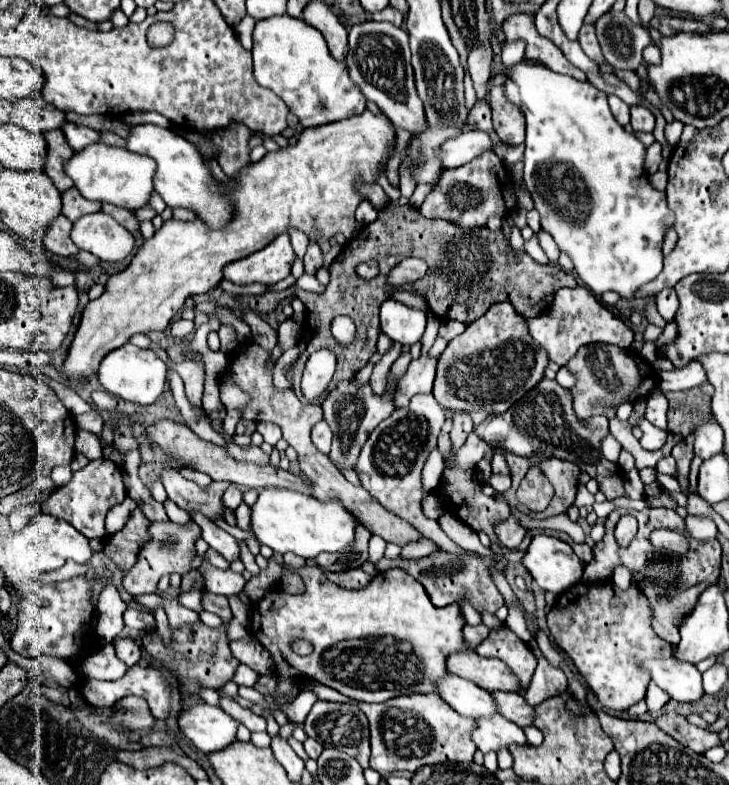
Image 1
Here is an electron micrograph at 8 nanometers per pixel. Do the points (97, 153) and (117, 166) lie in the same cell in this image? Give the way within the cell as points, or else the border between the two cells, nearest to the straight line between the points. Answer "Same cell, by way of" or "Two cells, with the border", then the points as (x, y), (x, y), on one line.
Same cell, by way of (107, 161)

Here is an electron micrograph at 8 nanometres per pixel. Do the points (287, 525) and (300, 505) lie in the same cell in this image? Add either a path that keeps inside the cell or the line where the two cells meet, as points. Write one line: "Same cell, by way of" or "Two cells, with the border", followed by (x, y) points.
Same cell, by way of (300, 518)

